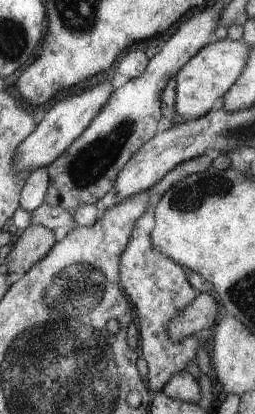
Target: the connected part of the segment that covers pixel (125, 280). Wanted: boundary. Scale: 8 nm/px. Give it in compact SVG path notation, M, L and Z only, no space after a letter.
M137 227L133 231L129 247L121 255L120 282L122 289L126 289L126 297L130 297L130 303L138 309L138 350L148 366L146 381L149 381L152 393L162 393L174 375L187 370L192 361L196 362L198 350L204 349L206 342L205 333L194 333L182 341L174 341L169 331L171 322L197 299L196 291L192 289L193 284L188 283L182 266L154 249L150 233Z

